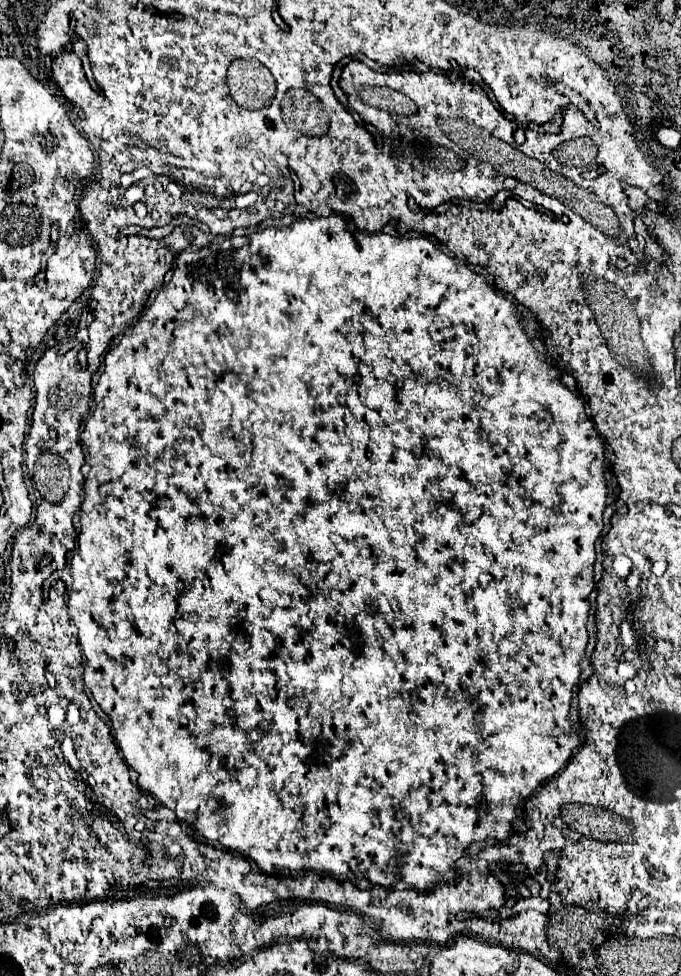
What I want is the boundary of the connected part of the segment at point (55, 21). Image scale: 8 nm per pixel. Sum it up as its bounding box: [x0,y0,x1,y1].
[38,8,74,54]

